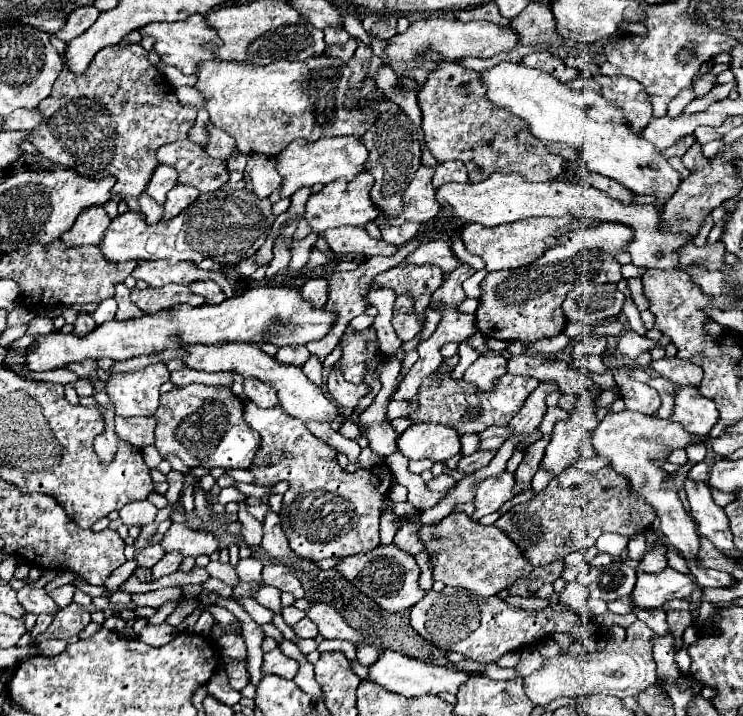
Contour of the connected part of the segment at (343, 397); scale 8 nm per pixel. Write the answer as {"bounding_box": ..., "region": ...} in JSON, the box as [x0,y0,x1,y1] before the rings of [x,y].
{"bounding_box":[327,370,369,410],"region":[[[331,370],[327,376],[327,390],[341,408],[353,410],[357,406],[359,398],[369,392],[369,386],[367,384],[351,384],[343,378],[343,374],[339,370]]]}

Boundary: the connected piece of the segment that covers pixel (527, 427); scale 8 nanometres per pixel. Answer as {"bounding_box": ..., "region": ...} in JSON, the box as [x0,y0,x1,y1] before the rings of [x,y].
{"bounding_box":[509,382,559,436],"region":[[[539,382],[537,390],[533,390],[531,396],[527,398],[523,410],[519,410],[519,414],[515,414],[515,418],[509,422],[509,428],[513,428],[515,436],[529,434],[541,424],[541,420],[547,412],[545,398],[557,390],[559,390],[559,386],[555,382]]]}

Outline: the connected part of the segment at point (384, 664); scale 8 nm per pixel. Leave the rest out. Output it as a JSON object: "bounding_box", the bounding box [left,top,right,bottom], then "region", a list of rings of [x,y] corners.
{"bounding_box":[369,650,471,696],"region":[[[385,650],[379,656],[379,660],[369,668],[369,676],[371,676],[373,682],[385,686],[391,692],[403,694],[403,696],[423,696],[423,694],[441,694],[441,692],[457,694],[461,684],[465,684],[471,678],[467,672],[433,666],[433,664],[427,664],[423,660],[415,660],[415,658],[403,656],[403,654],[393,652],[393,650]]]}

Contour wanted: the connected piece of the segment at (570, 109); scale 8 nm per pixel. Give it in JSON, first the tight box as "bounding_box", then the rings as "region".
{"bounding_box":[481,62,681,200],"region":[[[511,62],[485,70],[481,80],[487,86],[487,98],[491,102],[509,108],[525,120],[535,138],[573,146],[587,170],[617,180],[637,196],[647,194],[659,200],[669,200],[671,194],[675,194],[681,174],[663,158],[661,152],[655,150],[655,146],[651,146],[651,142],[629,128],[623,110],[607,102],[601,92],[575,92],[541,70],[531,70],[523,64]]]}

